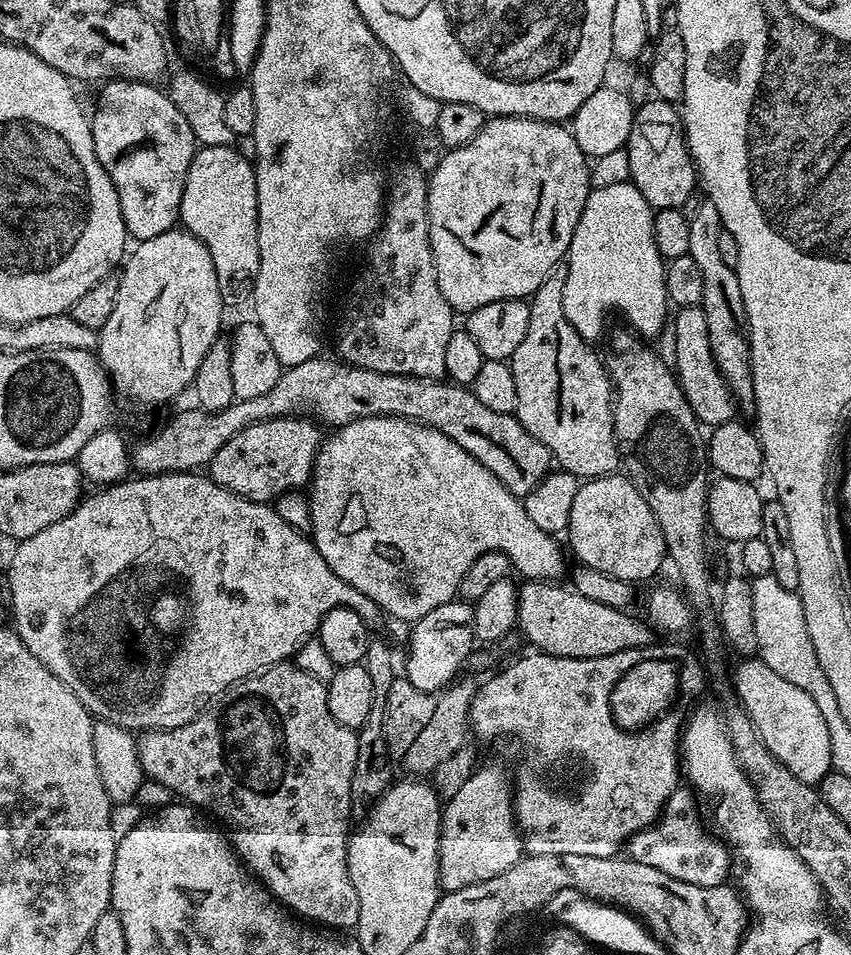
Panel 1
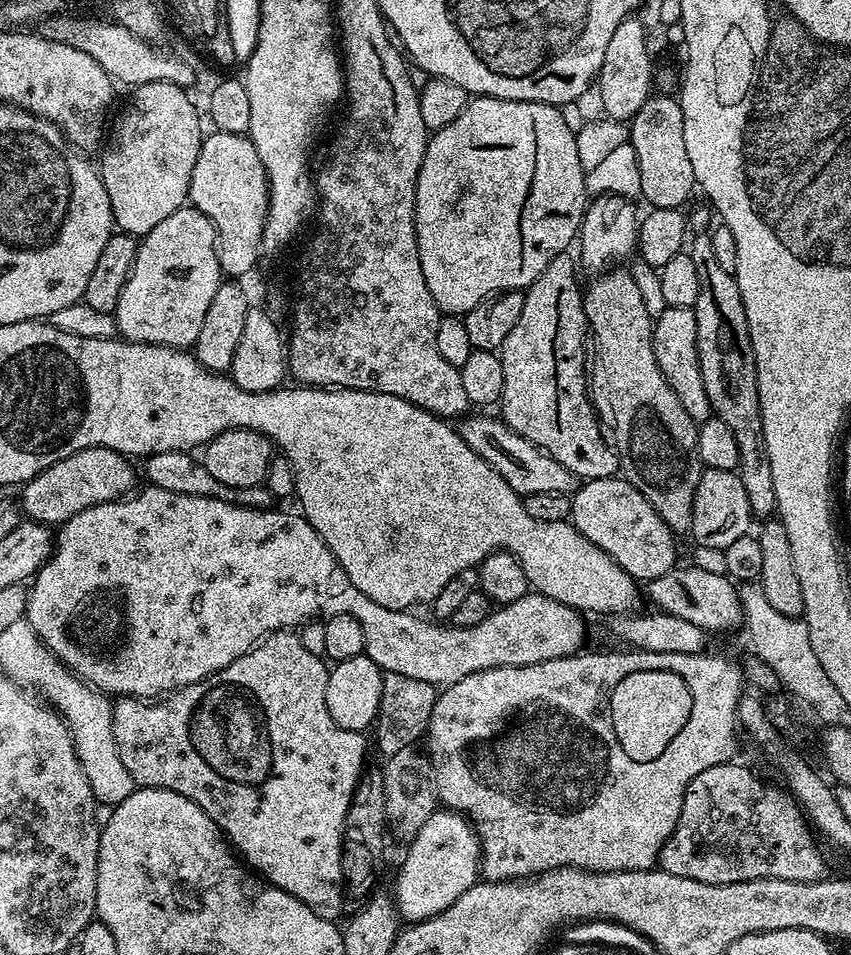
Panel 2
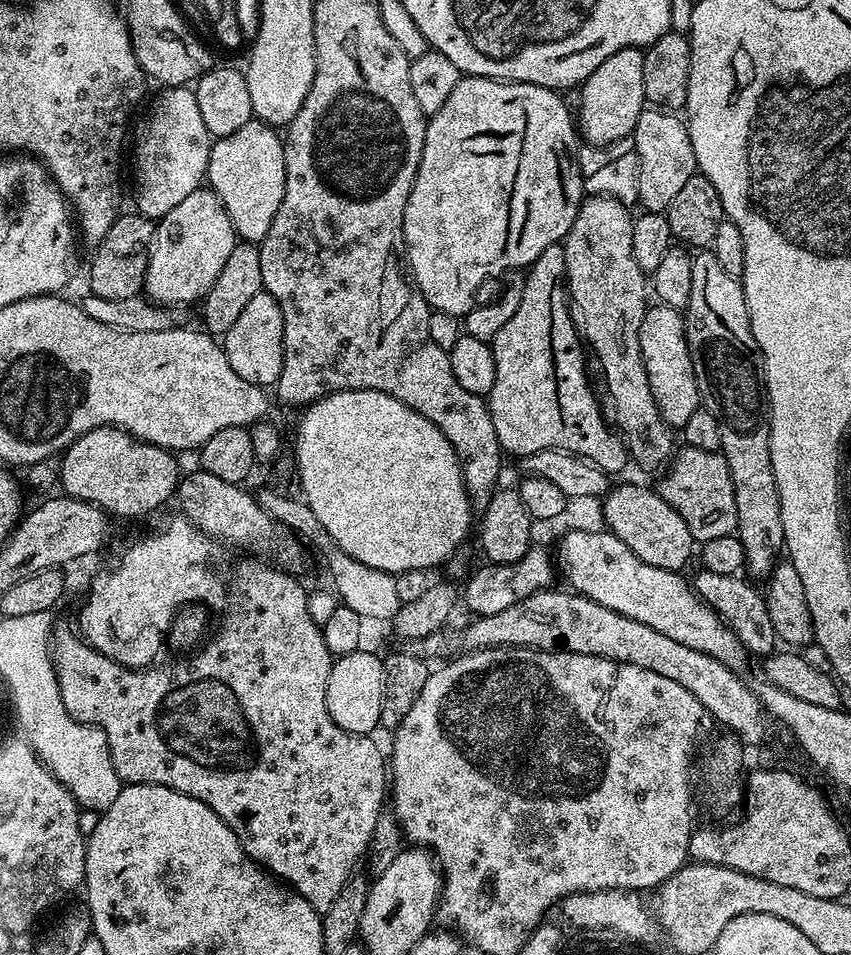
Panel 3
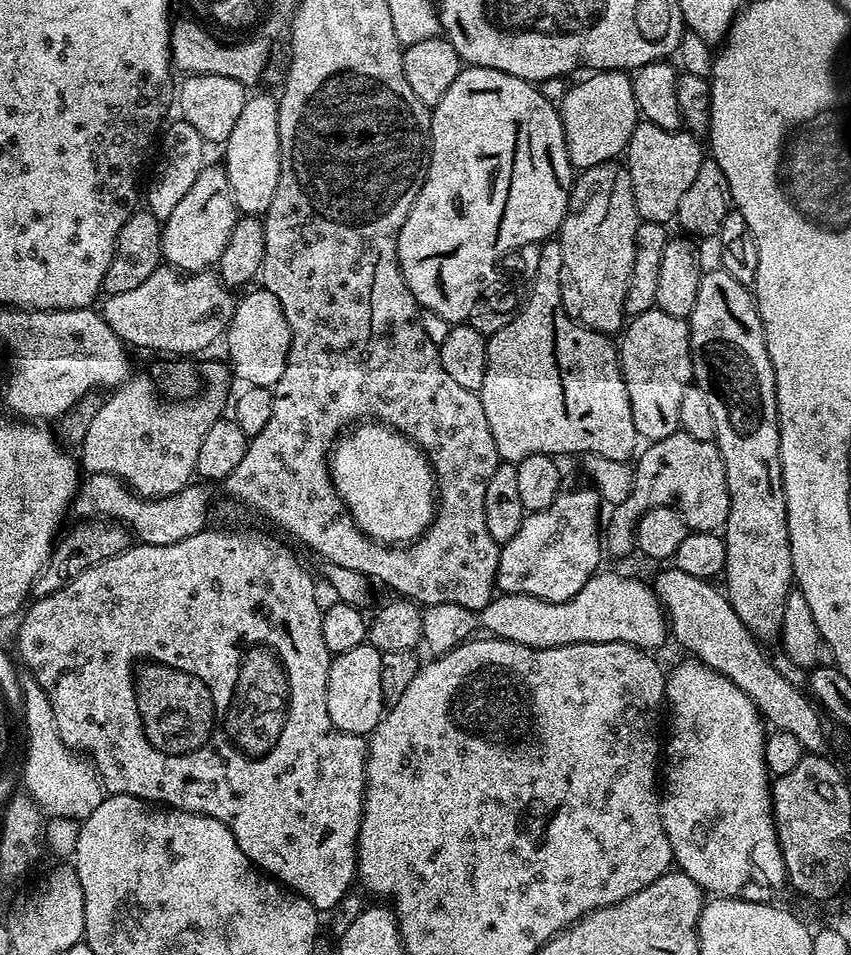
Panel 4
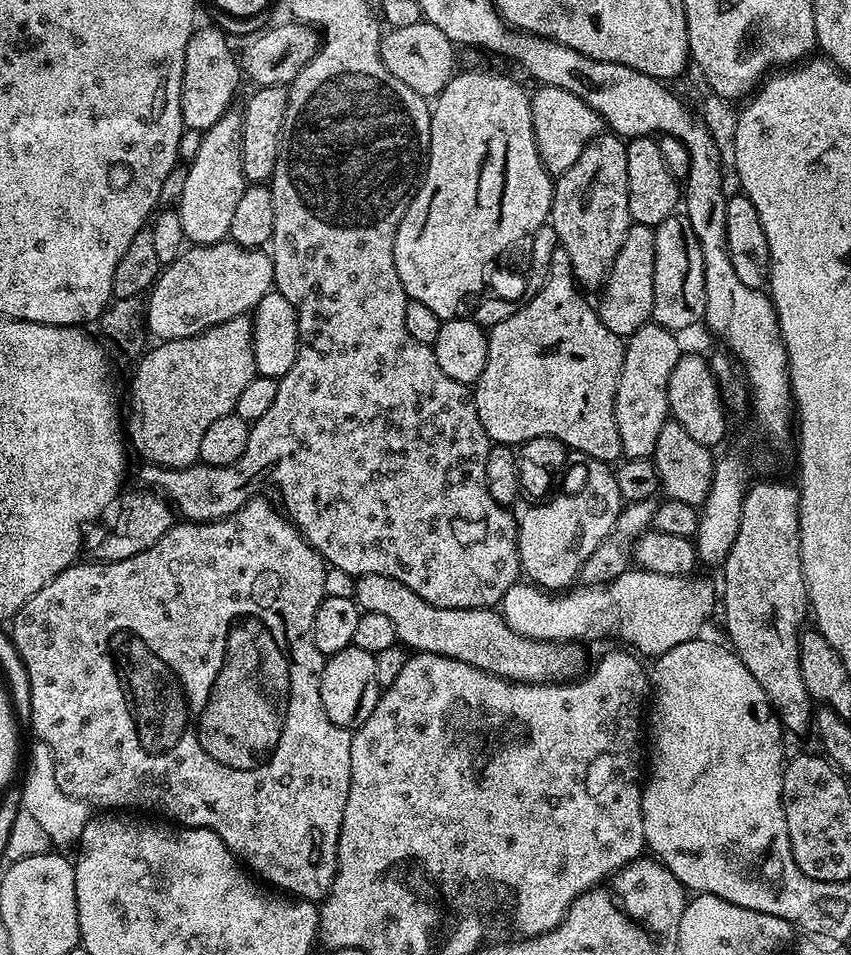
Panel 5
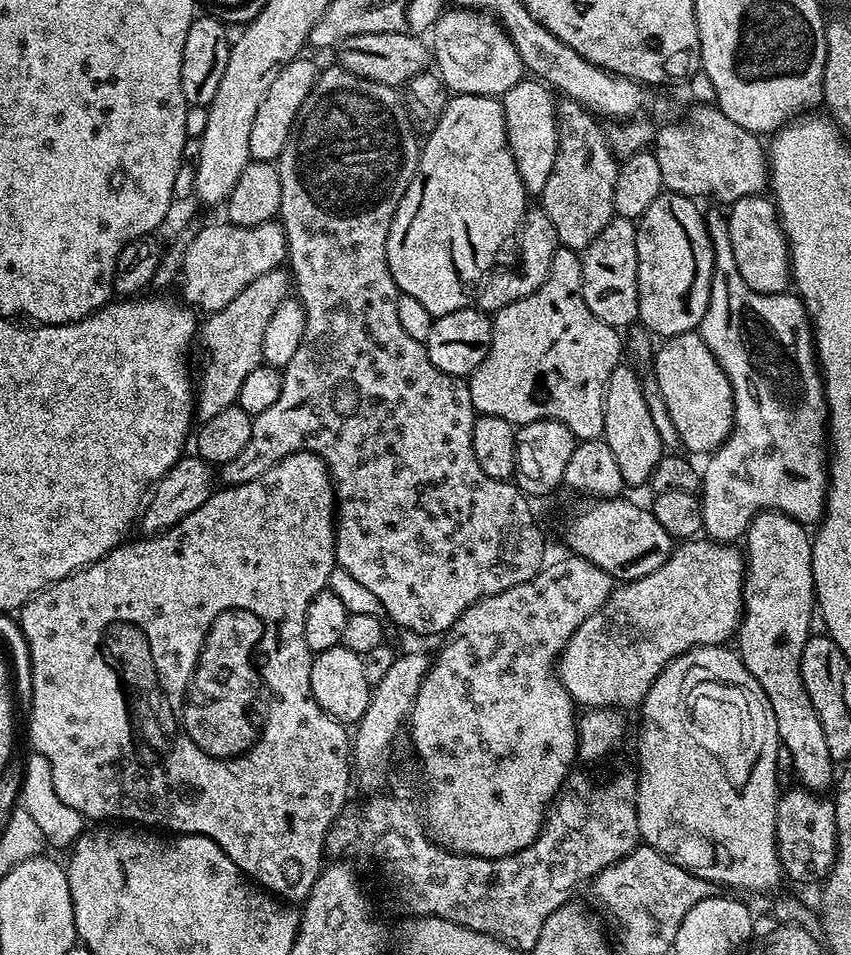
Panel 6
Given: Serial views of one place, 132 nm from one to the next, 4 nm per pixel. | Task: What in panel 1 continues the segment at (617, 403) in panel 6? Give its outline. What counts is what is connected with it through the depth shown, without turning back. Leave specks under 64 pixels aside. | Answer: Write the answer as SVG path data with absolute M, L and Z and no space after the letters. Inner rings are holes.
M703 307L679 309L674 321L677 328L677 366L674 371L690 410L694 410L696 419L709 429L716 428L722 422L730 422L737 415L738 409L728 383L722 378L714 362Z

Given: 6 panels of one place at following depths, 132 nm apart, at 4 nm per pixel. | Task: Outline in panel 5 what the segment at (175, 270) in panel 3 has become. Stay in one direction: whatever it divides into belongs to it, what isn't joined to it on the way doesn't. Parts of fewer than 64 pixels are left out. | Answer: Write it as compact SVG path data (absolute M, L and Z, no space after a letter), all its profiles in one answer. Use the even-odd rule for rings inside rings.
M230 110L203 133L195 160L187 165L184 185L180 188L180 228L192 246L219 244L228 236L234 209L242 198L246 181L242 170L242 134L244 118Z

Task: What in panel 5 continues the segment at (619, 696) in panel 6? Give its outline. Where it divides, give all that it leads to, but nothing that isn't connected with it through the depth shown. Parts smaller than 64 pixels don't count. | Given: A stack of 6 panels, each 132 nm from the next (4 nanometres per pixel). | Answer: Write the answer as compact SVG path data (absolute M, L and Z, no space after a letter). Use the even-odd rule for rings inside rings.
M386 574L355 577L354 599L361 612L383 614L394 625L397 641L413 653L442 654L522 684L556 682L571 677L575 668L585 667L584 652L580 649L583 647L579 643L552 643L523 637L507 625L495 607L443 608L427 604L410 586L402 586L402 582L386 578Z

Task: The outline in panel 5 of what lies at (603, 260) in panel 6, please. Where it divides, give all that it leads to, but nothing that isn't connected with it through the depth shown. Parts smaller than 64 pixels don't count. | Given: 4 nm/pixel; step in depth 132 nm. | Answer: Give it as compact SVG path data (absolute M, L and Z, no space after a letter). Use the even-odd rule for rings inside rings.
M634 222L628 228L626 238L622 242L614 262L608 267L607 276L602 281L600 294L600 304L598 303L600 321L614 334L627 338L635 334L643 324L652 320L652 311L654 310L654 231L649 225Z

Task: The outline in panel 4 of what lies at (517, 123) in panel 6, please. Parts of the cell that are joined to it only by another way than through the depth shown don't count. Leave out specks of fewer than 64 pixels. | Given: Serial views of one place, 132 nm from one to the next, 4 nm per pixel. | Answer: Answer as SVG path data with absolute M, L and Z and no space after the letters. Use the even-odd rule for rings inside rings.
M596 70L591 74L588 74L588 77L586 77L581 84L574 85L573 88L565 94L564 101L559 101L558 111L560 114L560 121L564 127L564 142L568 147L568 157L570 158L573 169L583 170L585 168L589 168L590 166L598 166L599 164L606 164L615 161L617 157L619 157L616 155L618 155L619 152L621 155L621 153L627 149L628 143L630 142L630 134L634 131L634 129L636 129L636 125L638 123L638 111L635 102L635 95L632 93L632 81L633 77L624 70Z

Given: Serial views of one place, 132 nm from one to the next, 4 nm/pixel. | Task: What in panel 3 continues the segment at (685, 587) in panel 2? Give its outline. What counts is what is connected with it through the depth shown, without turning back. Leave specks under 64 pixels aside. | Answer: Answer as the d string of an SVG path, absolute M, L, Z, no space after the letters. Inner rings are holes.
M704 569L697 572L695 578L692 578L696 595L727 622L751 655L755 657L758 655L758 658L772 655L777 649L778 641L774 634L774 626L771 625L770 612L766 608L763 593L758 588L755 589L750 584L751 581L738 574L717 574Z

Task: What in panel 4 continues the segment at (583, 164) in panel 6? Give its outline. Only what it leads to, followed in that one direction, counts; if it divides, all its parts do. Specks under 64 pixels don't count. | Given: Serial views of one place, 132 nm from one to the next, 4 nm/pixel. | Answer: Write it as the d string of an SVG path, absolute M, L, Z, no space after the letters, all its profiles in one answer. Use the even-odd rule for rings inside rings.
M623 163L590 166L573 179L558 243L562 246L567 279L572 279L584 307L578 320L585 328L613 334L625 327L624 303L630 274L634 270L636 231L641 223L634 202L634 186Z

